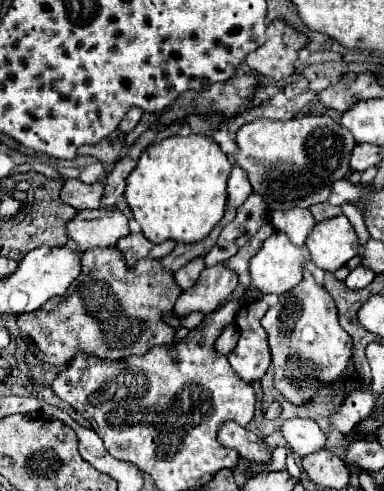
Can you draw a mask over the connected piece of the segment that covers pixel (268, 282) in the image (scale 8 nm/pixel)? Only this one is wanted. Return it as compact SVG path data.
M275 231L263 241L263 247L251 259L251 287L259 289L261 293L287 293L297 283L301 283L303 267L305 249L293 245L287 233Z

